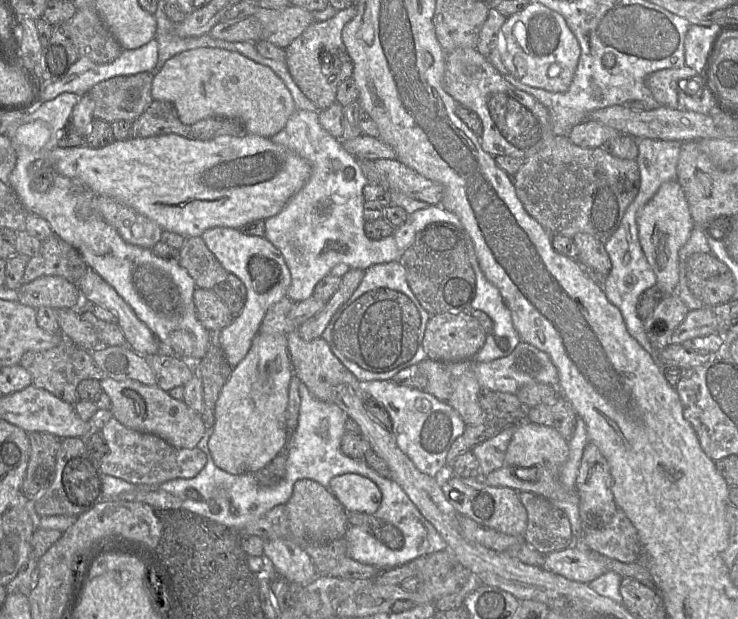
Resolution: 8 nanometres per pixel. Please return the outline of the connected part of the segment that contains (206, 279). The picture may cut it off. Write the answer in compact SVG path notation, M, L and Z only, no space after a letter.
M201 236L187 238L180 249L180 265L193 278L197 288L213 289L227 281L228 272L208 249Z

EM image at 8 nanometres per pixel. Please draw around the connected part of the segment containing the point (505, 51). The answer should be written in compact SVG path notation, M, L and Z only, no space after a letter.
M537 2L506 19L499 32L499 50L511 75L523 84L555 93L568 90L580 56L579 42L563 16Z

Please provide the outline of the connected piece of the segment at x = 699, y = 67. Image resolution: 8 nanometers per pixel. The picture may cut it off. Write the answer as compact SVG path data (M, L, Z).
M691 24L688 29L684 41L685 65L697 71L700 76L720 30L721 26L717 24Z

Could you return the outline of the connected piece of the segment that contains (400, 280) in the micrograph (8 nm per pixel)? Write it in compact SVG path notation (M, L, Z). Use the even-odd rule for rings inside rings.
M399 261L375 264L366 269L361 283L351 297L352 299L357 299L365 292L380 287L402 292L408 296L416 306L421 317L418 345L423 345L424 334L431 315L424 308L421 308L421 304L416 301L418 299L409 287L409 284L406 280L405 269Z

